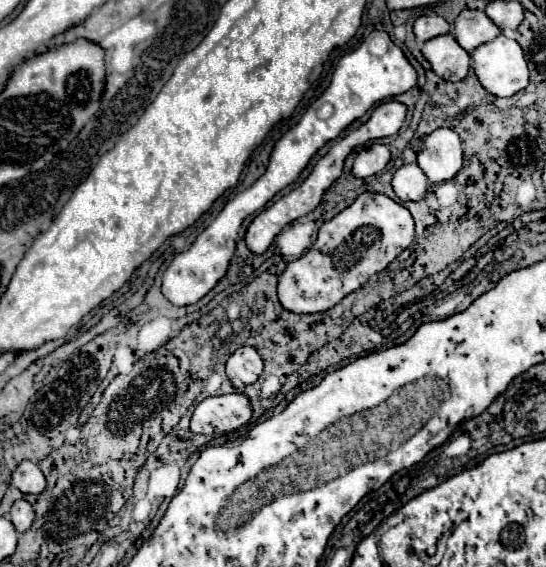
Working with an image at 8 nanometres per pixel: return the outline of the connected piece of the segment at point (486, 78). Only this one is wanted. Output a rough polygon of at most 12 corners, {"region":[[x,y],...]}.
{"region":[[505,35],[471,59],[481,85],[511,97],[529,83],[523,51]]}

